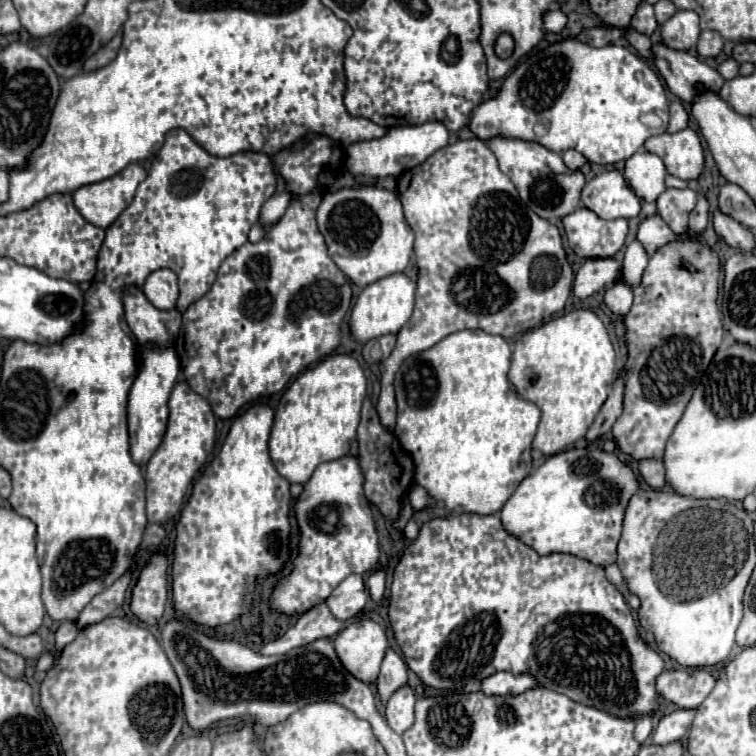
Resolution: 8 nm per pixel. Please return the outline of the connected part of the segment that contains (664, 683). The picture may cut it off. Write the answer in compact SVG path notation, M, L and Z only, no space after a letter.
M665 670L657 678L659 696L677 708L697 708L713 686L715 678L705 670Z

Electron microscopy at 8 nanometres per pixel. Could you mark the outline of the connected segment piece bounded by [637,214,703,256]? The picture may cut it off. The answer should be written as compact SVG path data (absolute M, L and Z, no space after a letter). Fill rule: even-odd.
M659 214L651 216L651 218L645 218L641 224L639 224L639 232L637 232L637 242L641 242L641 246L645 248L645 252L649 256L653 256L659 248L667 246L669 242L675 242L679 238L689 238L689 240L695 240L695 242L701 242L701 234L695 234L691 230L685 230L681 234L675 234L661 218Z

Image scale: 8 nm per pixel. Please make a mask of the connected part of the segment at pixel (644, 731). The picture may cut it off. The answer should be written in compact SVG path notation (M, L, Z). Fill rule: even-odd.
M643 714L643 716L637 720L635 740L643 744L643 742L653 734L653 728L655 728L655 720L653 720L653 716L651 716L651 714Z

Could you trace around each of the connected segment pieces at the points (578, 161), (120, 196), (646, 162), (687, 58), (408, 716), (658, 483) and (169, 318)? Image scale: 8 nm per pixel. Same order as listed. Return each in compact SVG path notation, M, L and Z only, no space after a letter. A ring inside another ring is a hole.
M567 150L567 152L563 152L563 162L565 162L565 166L567 166L569 170L579 170L583 164L587 164L585 156L579 154L577 150Z
M129 164L123 172L107 180L77 188L73 192L73 202L87 222L107 228L131 204L135 188L145 176L147 172L141 164Z
M639 150L625 164L625 178L635 190L635 196L645 202L655 202L663 194L665 186L665 166L659 156Z
M655 42L651 46L651 52L651 60L665 82L669 82L669 90L683 102L691 102L695 90L693 86L699 80L709 90L719 90L725 82L717 70L711 70L707 64L699 62L699 57L689 51L671 50L663 42Z
M403 686L389 698L385 718L387 718L387 724L397 734L403 734L405 730L409 730L413 726L413 722L415 722L413 706L415 706L415 694L409 686Z
M641 460L641 462L639 462L639 472L641 472L643 480L645 480L651 488L659 490L659 488L667 486L665 466L663 466L661 460Z
M129 288L123 294L123 302L127 324L141 346L171 346L169 340L175 340L181 326L181 314L177 310L155 308L139 288Z

